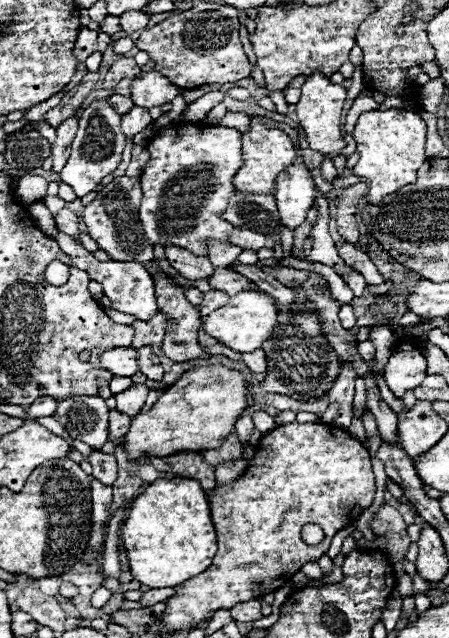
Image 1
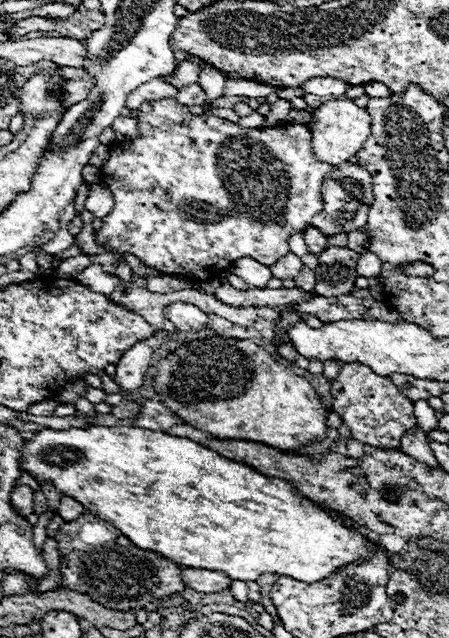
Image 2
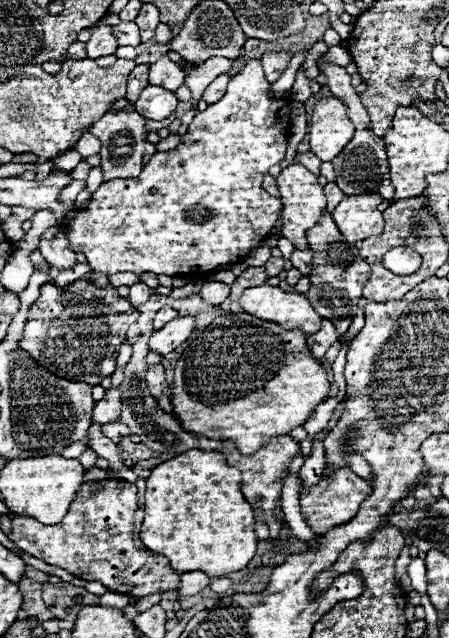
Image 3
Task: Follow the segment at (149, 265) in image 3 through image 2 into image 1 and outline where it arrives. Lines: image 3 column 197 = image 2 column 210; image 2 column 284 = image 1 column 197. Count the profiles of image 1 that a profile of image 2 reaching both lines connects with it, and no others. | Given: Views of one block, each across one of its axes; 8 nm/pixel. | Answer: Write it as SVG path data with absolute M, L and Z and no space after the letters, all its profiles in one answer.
M172 126L164 132L158 132L148 142L146 150L150 152L150 162L144 166L140 182L144 190L142 206L140 206L140 222L150 244L162 246L180 246L198 256L206 256L206 240L216 238L224 244L228 242L228 234L232 226L220 218L220 212L226 210L230 194L236 190L232 184L234 174L242 166L242 142L240 132L234 128L222 126Z

